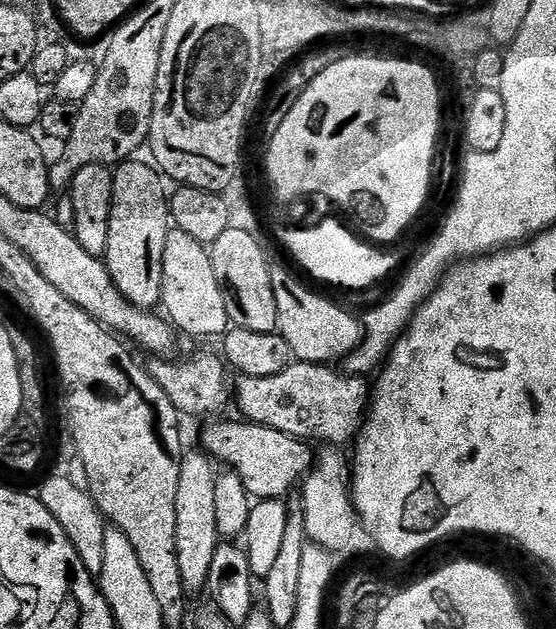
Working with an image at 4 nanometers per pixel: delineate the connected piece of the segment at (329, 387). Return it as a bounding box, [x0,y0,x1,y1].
[235,361,371,445]

